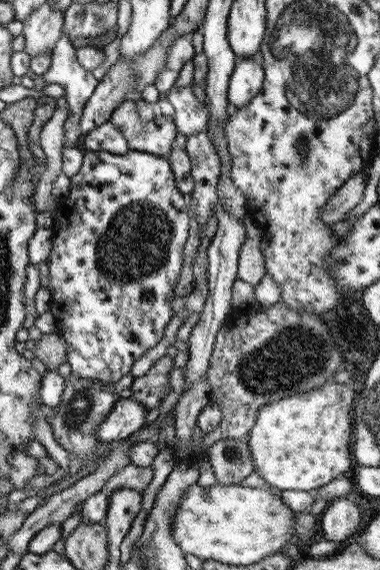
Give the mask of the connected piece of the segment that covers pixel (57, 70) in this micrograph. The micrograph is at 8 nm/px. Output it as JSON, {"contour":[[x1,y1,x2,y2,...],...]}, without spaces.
{"contour":[[61,33,60,38,55,42,54,48,51,51,50,66,47,68,47,71,39,75,39,78,45,81,46,85,57,84,63,89,63,96,66,99,69,113,69,117,63,125,64,137,67,146,79,146,81,138,81,133,79,133,79,116,81,116,81,110,98,81,93,78,91,72,85,71,79,65,76,58,76,49,71,46,70,39,64,33]]}

